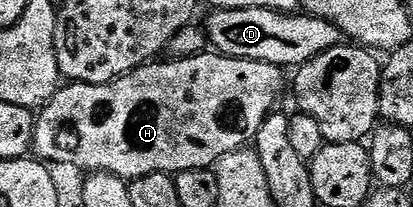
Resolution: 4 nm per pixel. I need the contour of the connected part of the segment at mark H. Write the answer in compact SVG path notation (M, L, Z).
M205 50L196 56L168 58L165 64L160 63L143 64L142 67L127 72L125 76L119 76L118 79L110 81L109 84L65 83L60 91L54 94L52 101L39 109L36 116L36 130L32 139L32 152L41 161L48 164L70 162L71 165L82 168L85 173L109 172L115 176L121 176L122 179L129 182L155 172L175 174L186 170L194 170L195 168L212 168L226 154L241 151L245 146L251 145L255 141L258 130L262 130L262 122L266 122L266 118L270 113L277 111L279 104L276 103L279 102L280 95L284 92L285 69L278 64L243 60L233 56L221 56L215 50Z

